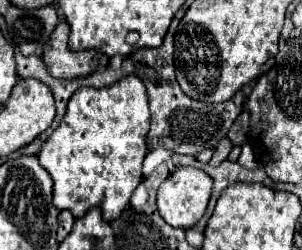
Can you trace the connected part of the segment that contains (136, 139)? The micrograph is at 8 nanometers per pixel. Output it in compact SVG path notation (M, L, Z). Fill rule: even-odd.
M128 75L102 89L78 89L68 103L64 121L38 153L40 165L54 181L52 201L56 209L68 209L74 217L82 217L88 209L100 207L104 221L118 219L142 181L142 161L148 153L148 127L148 97L138 75Z

